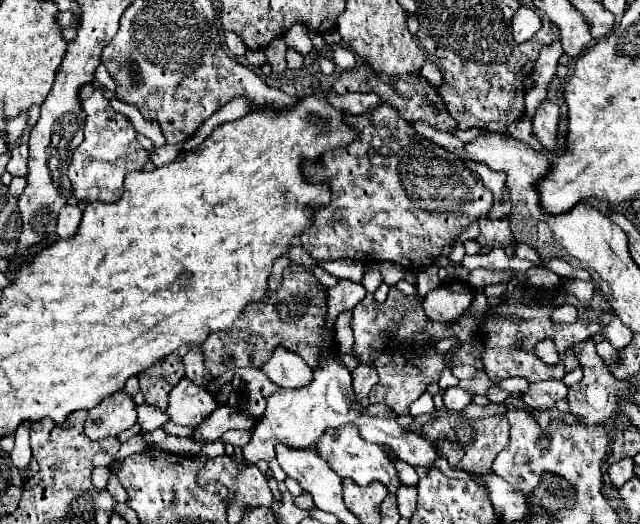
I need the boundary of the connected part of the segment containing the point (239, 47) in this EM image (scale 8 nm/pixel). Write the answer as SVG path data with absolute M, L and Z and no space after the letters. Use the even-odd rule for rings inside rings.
M225 31L225 44L234 57L240 57L245 55L247 47L244 42L234 32Z

